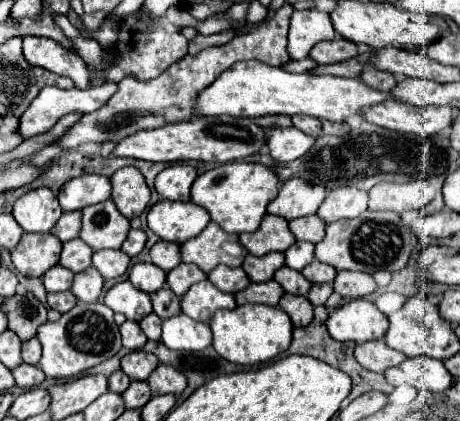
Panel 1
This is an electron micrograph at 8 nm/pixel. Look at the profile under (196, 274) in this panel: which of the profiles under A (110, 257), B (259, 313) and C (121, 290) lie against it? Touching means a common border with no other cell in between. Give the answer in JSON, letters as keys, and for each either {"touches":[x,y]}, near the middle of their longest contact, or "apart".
{"A":"apart","B":"apart","C":"apart"}

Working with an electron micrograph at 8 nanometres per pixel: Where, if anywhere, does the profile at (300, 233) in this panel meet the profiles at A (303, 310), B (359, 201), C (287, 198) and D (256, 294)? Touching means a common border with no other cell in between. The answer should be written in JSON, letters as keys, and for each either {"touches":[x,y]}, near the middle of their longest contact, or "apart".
{"A":"apart","B":{"touches":[320,219]},"C":{"touches":[302,216]},"D":"apart"}

